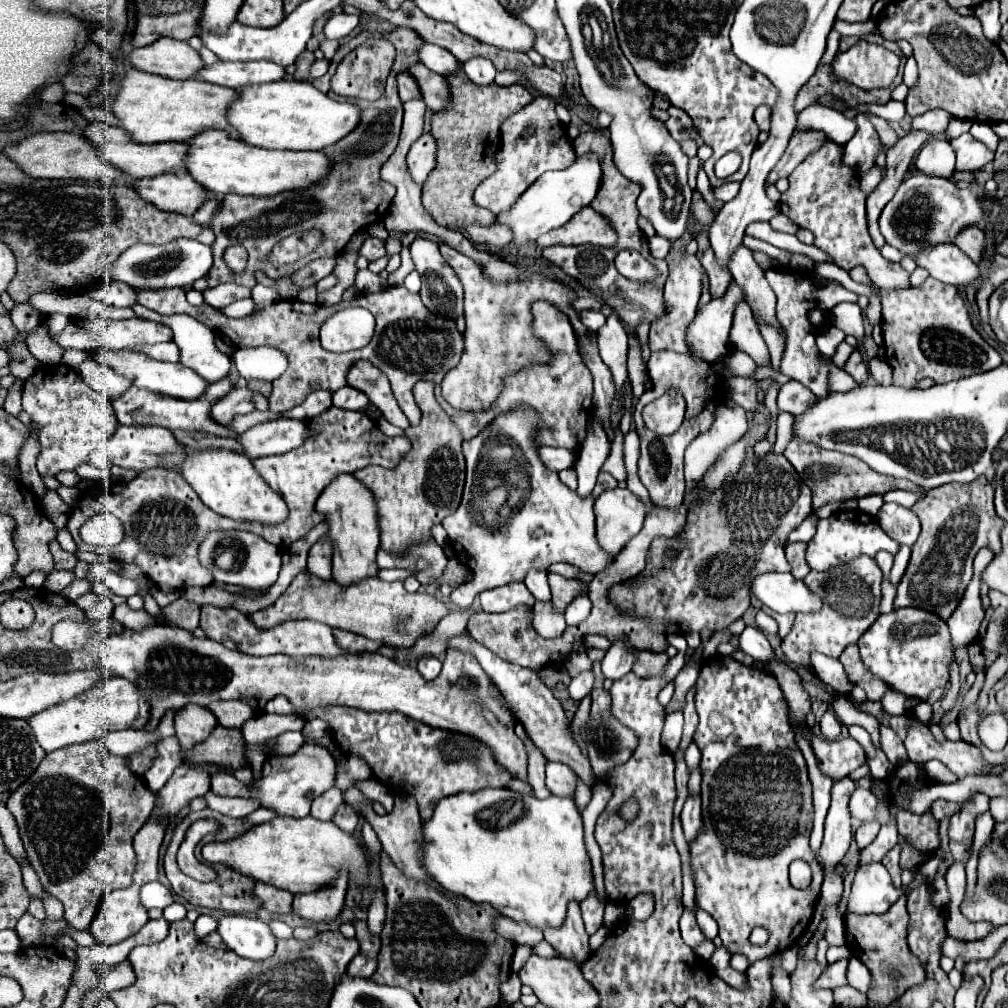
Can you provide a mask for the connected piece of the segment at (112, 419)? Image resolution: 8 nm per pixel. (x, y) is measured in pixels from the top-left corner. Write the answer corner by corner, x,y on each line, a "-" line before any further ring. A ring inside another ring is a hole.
64,364
40,366
22,386
22,408
42,426
38,432
38,440
42,444
42,452
38,456
40,474
56,476
62,470
74,470
84,463
100,469
113,466
111,460
98,465
98,442
106,442
118,426
112,404
104,396
98,396
98,392
94,392
74,368

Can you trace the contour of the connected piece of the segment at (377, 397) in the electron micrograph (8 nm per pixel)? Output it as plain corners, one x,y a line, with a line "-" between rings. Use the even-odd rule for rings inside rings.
368,360
354,362
346,374
346,380
352,388
362,390
388,422
400,426
402,430
410,426
404,412
398,408
398,402
392,396
390,382
374,364
370,364

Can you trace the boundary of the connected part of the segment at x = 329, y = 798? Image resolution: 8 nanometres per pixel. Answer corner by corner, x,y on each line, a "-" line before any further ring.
332,788
330,792
324,792
322,796
318,796
314,802
312,802
312,816
318,818
318,820
332,820
336,808
344,802
342,798
342,790
338,788

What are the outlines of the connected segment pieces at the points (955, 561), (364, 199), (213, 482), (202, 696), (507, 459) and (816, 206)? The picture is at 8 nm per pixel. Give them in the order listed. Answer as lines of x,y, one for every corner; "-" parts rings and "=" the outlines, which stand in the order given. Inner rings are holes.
980,476
974,484
942,484
930,488
910,510
920,518
922,530
912,546
912,558
898,586
894,606
926,608
948,620
972,580
972,562
978,550
990,548
994,556
1002,550
1000,530
1004,524
994,512
994,482
=
398,26
398,28
394,28
394,30
392,30
392,32
388,32
388,34
384,34
384,38
386,38
386,40
390,40
390,42
392,42
392,44
394,44
394,48
396,48
396,60
394,60
394,66
392,66
392,72
390,72
390,76
388,76
388,82
386,82
386,92
384,92
384,94
382,94
382,98
380,98
380,100
376,100
376,102
372,102
372,104
360,104
360,108
362,108
362,122
360,122
360,126
358,126
358,128
356,128
356,130
354,130
354,132
352,132
352,134
350,134
350,136
346,136
346,138
342,138
342,140
340,140
340,142
338,142
338,144
334,144
334,146
330,146
330,148
326,148
326,150
324,150
324,154
326,154
326,156
330,156
330,160
332,160
332,162
334,162
334,160
336,160
336,162
334,162
334,168
332,168
332,170
330,170
330,176
328,176
328,178
326,178
326,180
322,180
322,184
316,184
316,186
314,186
314,188
306,188
306,190
302,190
302,192
286,192
286,194
282,194
282,196
270,196
270,198
254,198
254,196
224,196
224,198
222,198
222,202
220,202
220,210
218,210
218,212
216,212
216,214
214,214
214,218
212,218
212,220
210,220
210,224
208,224
208,226
210,226
210,228
212,228
212,232
214,232
214,234
216,234
216,240
214,240
214,242
212,242
212,256
214,256
214,264
212,264
212,268
210,268
210,272
208,272
208,276
206,276
206,280
208,280
208,288
214,288
214,286
218,286
218,284
226,284
226,282
234,282
234,284
244,284
244,286
250,286
250,288
252,288
252,286
254,286
254,284
256,284
256,278
254,278
254,272
256,272
256,270
262,270
262,272
264,272
264,274
266,274
266,276
268,276
268,278
284,278
284,276
290,276
290,274
292,274
292,272
296,272
296,270
298,270
298,268
302,268
302,266
306,266
306,264
308,264
308,262
312,262
312,260
316,260
316,258
336,258
336,256
340,256
340,254
342,254
342,250
344,250
344,246
346,246
346,244
348,244
348,240
350,240
350,238
352,238
352,236
354,236
354,234
356,234
356,232
360,232
360,230
364,230
364,228
366,228
366,226
368,226
368,224
372,224
372,222
378,222
378,220
382,220
382,216
384,216
384,214
386,214
386,210
388,210
388,206
390,206
390,204
392,204
392,198
394,198
394,194
396,194
396,188
394,188
394,186
392,186
392,184
388,184
388,182
384,182
384,180
382,180
382,178
380,178
380,168
382,168
382,164
384,164
384,162
386,162
386,160
388,160
388,158
390,158
390,156
392,156
392,152
394,152
394,148
396,148
396,144
398,144
398,136
400,136
400,126
402,126
402,102
400,102
400,98
398,98
398,86
396,86
396,76
398,76
398,74
402,74
402,72
408,72
408,70
410,70
410,68
412,68
412,66
416,66
416,64
420,64
420,58
418,58
418,48
420,48
420,44
422,44
422,42
424,42
424,40
422,40
422,38
420,38
420,34
416,34
416,32
414,32
414,30
412,30
412,28
406,28
406,26
-
312,228
318,228
318,230
322,230
322,232
324,232
324,234
326,234
326,238
324,238
324,242
322,242
322,244
320,244
320,248
318,248
318,250
316,250
316,252
314,252
314,254
310,254
310,256
308,256
308,258
304,258
304,260
300,260
300,262
296,262
296,264
290,264
290,266
282,266
282,268
278,268
278,270
276,270
276,268
274,268
274,266
270,266
270,264
266,264
266,262
264,262
264,258
266,258
266,254
268,254
268,252
270,252
270,250
272,250
272,246
274,246
274,244
276,244
276,242
278,242
278,240
282,240
282,238
286,238
286,236
290,236
290,234
292,234
292,232
298,232
298,230
312,230
-
234,244
240,244
240,246
244,246
244,248
246,248
246,250
248,250
248,268
246,268
246,272
244,272
244,274
242,274
242,276
236,276
236,274
232,274
232,272
230,272
230,270
228,270
228,266
226,266
226,264
224,264
224,260
222,260
222,254
224,254
224,250
226,250
226,248
228,248
228,246
234,246
=
202,450
190,452
188,460
182,464
180,472
206,506
214,512
238,520
238,522
260,522
268,526
282,524
288,516
288,506
280,494
276,494
264,478
256,472
250,458
228,452
228,450
=
168,624
164,626
148,626
142,632
124,630
122,634
112,634
102,644
96,646
98,652
98,664
100,666
112,666
114,676
122,676
136,684
140,692
148,698
152,704
152,718
146,724
146,730
154,730
168,710
180,710
186,704
200,704
206,706
216,700
240,700
250,704
256,712
264,712
264,706
274,696
286,696
290,704
298,712
310,712
318,706
350,706
350,708
362,708
366,712
402,712
408,718
414,718
422,724
428,724
432,728
462,732
468,736
476,736
484,744
490,746
494,752
494,758
498,764
506,766
516,778
526,780
526,748
522,740
514,734
514,716
500,704
496,698
496,692
490,684
490,678
478,664
478,660
468,652
458,652
456,648
446,650
446,658
442,664
442,672
434,680
424,680
414,666
398,664
386,656
380,654
348,654
348,656
286,656
286,654
274,654
266,658
256,658
238,650
224,648
222,644
210,640
210,638
196,638
188,634
188,630
172,628
=
518,408
516,412
498,416
498,420
486,426
474,440
462,444
466,458
464,496
458,510
442,520
454,556
464,566
470,566
474,574
470,582
450,594
450,600
460,608
470,608
472,600
484,590
524,580
530,568
546,570
554,562
568,562
582,572
598,574
614,560
602,552
596,540
594,498
588,496
582,500
558,480
556,472
550,472
538,460
538,446
534,444
538,428
540,420
536,412
532,412
532,408
-
500,484
510,486
508,498
520,498
520,506
504,520
504,530
490,530
480,510
472,504
=
826,142
818,152
810,154
792,174
790,188
780,198
780,212
786,214
800,228
808,228
816,236
816,246
828,252
844,270
852,270
862,264
868,270
872,284
880,290
896,290
910,286
910,274
896,262
888,262
876,250
868,226
866,226
866,196
858,188
858,174
854,168
842,164
842,146
834,142
-
816,194
816,202
810,196

